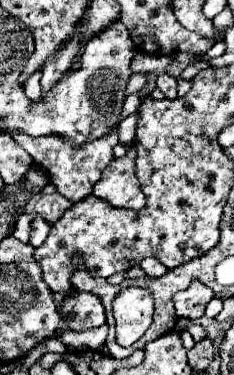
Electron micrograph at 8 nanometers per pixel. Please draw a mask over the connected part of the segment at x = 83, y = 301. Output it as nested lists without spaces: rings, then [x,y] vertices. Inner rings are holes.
[[[77,293],[77,297],[65,297],[59,309],[61,319],[73,331],[85,331],[105,325],[105,309],[93,293]]]

